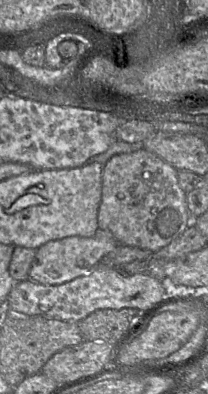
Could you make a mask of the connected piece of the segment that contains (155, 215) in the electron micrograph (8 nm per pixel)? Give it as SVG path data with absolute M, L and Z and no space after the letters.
M138 148L131 153L117 154L103 166L102 196L97 214L100 230L110 232L118 244L157 252L192 225L186 193L178 184L178 170L152 152Z

